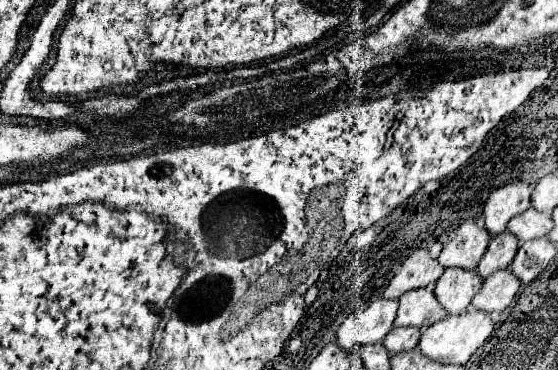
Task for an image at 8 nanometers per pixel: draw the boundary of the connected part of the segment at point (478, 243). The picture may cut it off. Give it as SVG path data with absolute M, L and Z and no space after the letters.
M466 219L458 225L456 237L448 241L442 249L438 263L442 267L456 267L456 269L476 269L482 255L486 253L490 235L484 225L476 219Z

